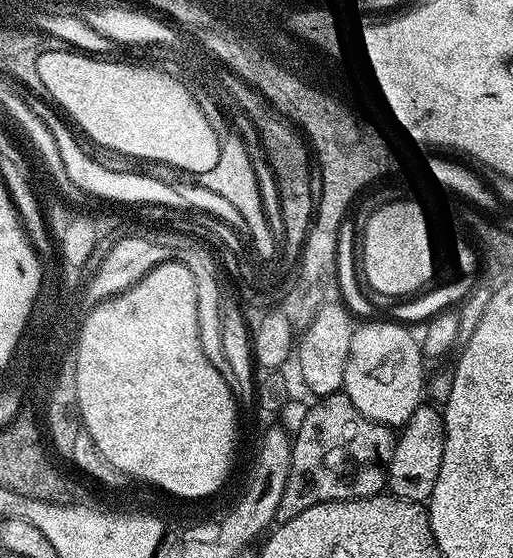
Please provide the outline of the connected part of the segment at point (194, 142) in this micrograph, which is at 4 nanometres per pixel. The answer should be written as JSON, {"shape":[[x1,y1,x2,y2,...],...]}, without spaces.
{"shape":[[50,47,39,58,38,72,43,83,49,84,54,93,53,104,72,123,74,120,90,136,93,144,102,144,137,160,169,163,181,174,209,172,216,163,221,162,223,148,222,145,217,145,217,140,209,129,212,128,210,121,203,118,184,86,173,77,161,70,156,72,153,68,140,68,137,64,120,64,117,60,109,60,113,58,96,56,91,60,81,60,75,50,59,52,54,47]]}

